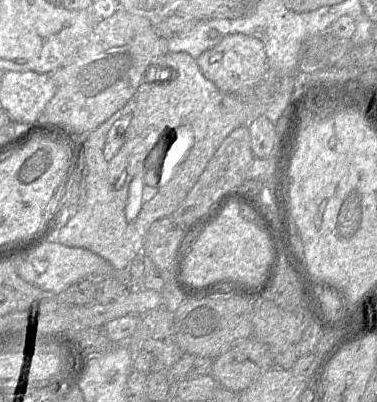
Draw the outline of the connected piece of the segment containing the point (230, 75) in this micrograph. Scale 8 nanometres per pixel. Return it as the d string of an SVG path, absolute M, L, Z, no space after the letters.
M242 33L226 35L216 46L203 52L196 62L204 77L225 93L253 87L268 71L268 60L262 41Z

